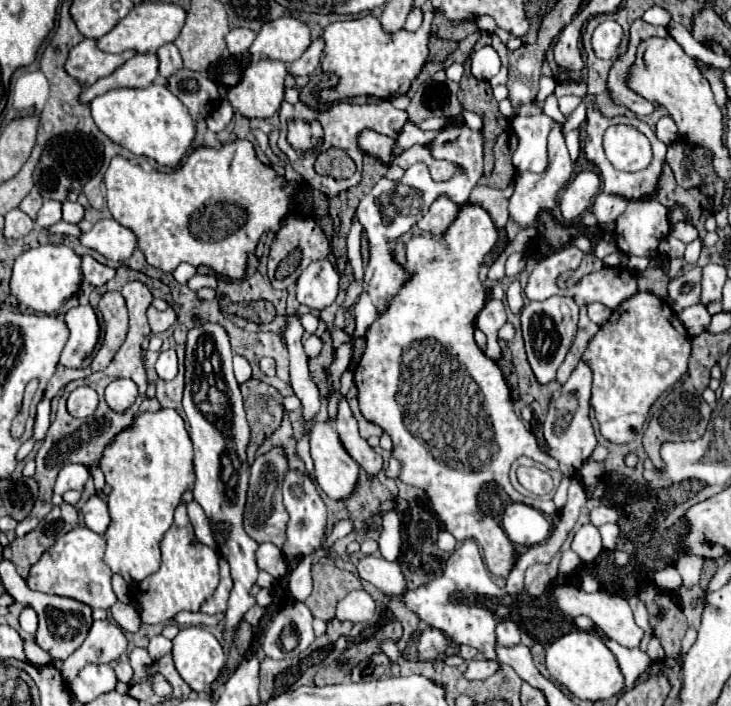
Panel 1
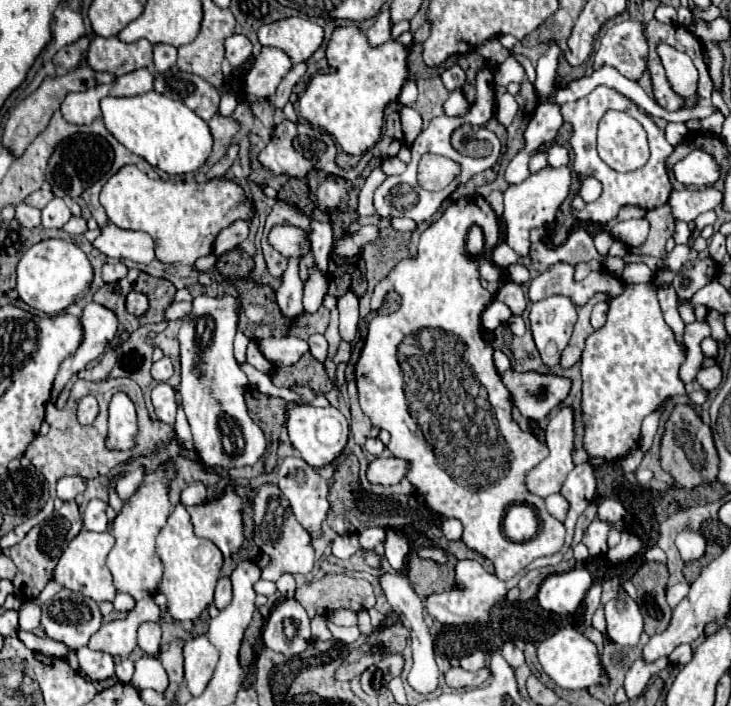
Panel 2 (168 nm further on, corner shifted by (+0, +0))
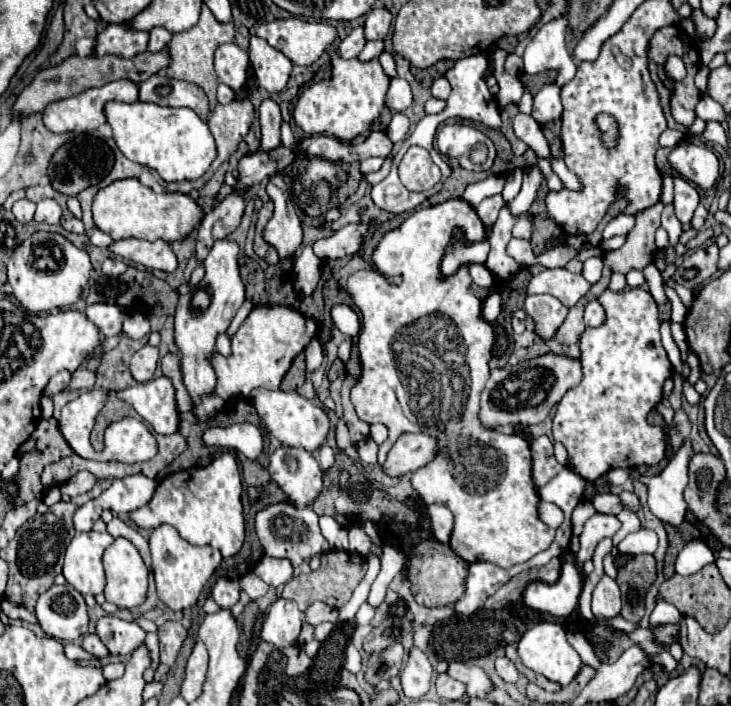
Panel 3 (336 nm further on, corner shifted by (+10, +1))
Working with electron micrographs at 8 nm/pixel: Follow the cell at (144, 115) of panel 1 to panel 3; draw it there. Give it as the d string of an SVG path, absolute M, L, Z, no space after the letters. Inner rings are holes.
M109 102L105 106L107 122L113 128L113 138L119 146L119 150L133 162L149 166L151 170L157 170L157 174L165 182L183 182L183 180L197 180L201 178L211 162L217 156L215 150L215 140L213 134L209 132L207 124L189 108L163 108L157 104L147 104L147 102L133 102L133 104L123 104L123 102Z

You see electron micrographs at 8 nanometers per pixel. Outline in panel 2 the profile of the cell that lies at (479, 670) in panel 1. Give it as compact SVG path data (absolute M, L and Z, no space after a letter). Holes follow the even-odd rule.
M461 667L457 669L449 669L445 675L445 681L449 687L457 689L457 687L479 687L489 679L489 669L483 667L479 671L463 671Z

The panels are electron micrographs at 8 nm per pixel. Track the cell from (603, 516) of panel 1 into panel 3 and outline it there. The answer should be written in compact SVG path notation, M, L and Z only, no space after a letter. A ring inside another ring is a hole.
M597 494L593 498L593 506L597 512L603 512L603 514L619 514L623 510L623 504L621 504L621 498L617 494Z

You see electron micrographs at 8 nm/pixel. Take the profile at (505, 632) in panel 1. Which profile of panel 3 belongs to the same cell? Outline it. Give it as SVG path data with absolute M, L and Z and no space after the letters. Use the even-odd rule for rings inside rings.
M505 656L497 658L495 668L497 668L497 674L499 674L499 676L501 676L505 682L511 682L511 684L515 684L515 682L517 682L519 672L517 672L515 664L513 664L509 658L505 658Z

